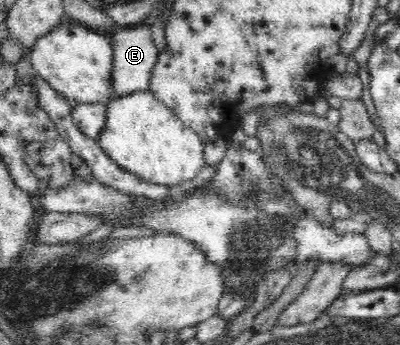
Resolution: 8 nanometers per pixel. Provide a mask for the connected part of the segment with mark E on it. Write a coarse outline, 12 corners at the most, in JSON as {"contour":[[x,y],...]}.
{"contour":[[152,20],[111,35],[112,99],[150,87]]}

